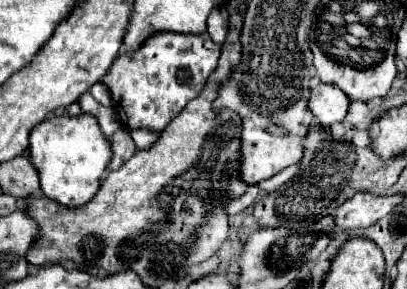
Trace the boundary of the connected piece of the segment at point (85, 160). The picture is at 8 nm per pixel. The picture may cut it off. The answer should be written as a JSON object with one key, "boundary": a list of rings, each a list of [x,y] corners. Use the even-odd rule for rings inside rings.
{"boundary":[[[61,115],[41,121],[29,131],[27,151],[31,165],[39,173],[43,195],[69,209],[81,207],[95,197],[101,185],[101,177],[113,155],[111,143],[105,139],[95,117],[91,115]]]}

